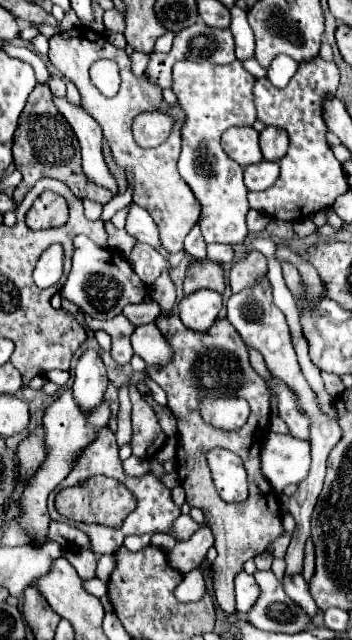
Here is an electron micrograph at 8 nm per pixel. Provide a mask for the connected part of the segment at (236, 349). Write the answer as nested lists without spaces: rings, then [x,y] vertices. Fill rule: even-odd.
[[[162,314],[158,320],[160,330],[170,338],[174,348],[174,360],[168,366],[162,368],[150,368],[148,376],[168,394],[168,408],[178,420],[178,432],[180,432],[180,444],[176,454],[178,474],[184,482],[186,490],[186,502],[190,506],[196,506],[206,516],[206,526],[212,528],[216,538],[216,550],[218,558],[212,564],[212,580],[214,580],[214,596],[220,604],[222,614],[228,618],[236,612],[234,602],[234,578],[244,570],[244,562],[266,552],[268,544],[272,544],[278,536],[284,534],[284,528],[280,524],[280,504],[276,498],[276,492],[270,488],[266,478],[260,470],[260,448],[270,432],[270,400],[266,396],[266,384],[262,384],[262,378],[254,372],[254,368],[248,362],[248,350],[246,344],[242,344],[242,338],[238,332],[234,332],[234,326],[224,318],[216,320],[216,324],[208,332],[194,332],[182,324],[178,314]],[[194,392],[212,392],[212,396],[242,396],[248,400],[252,412],[248,422],[236,430],[236,432],[216,432],[216,428],[210,428],[198,412],[198,396]],[[212,448],[226,448],[242,458],[244,468],[248,472],[248,498],[244,502],[228,504],[224,502],[212,482],[212,474],[206,462],[206,452]]]

